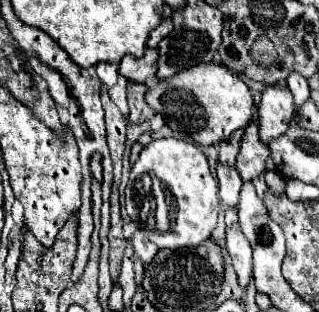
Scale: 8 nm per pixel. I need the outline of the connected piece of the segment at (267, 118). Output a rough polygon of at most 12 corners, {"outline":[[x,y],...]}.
{"outline":[[269,86],[259,110],[263,144],[289,130],[295,114],[293,94]]}

